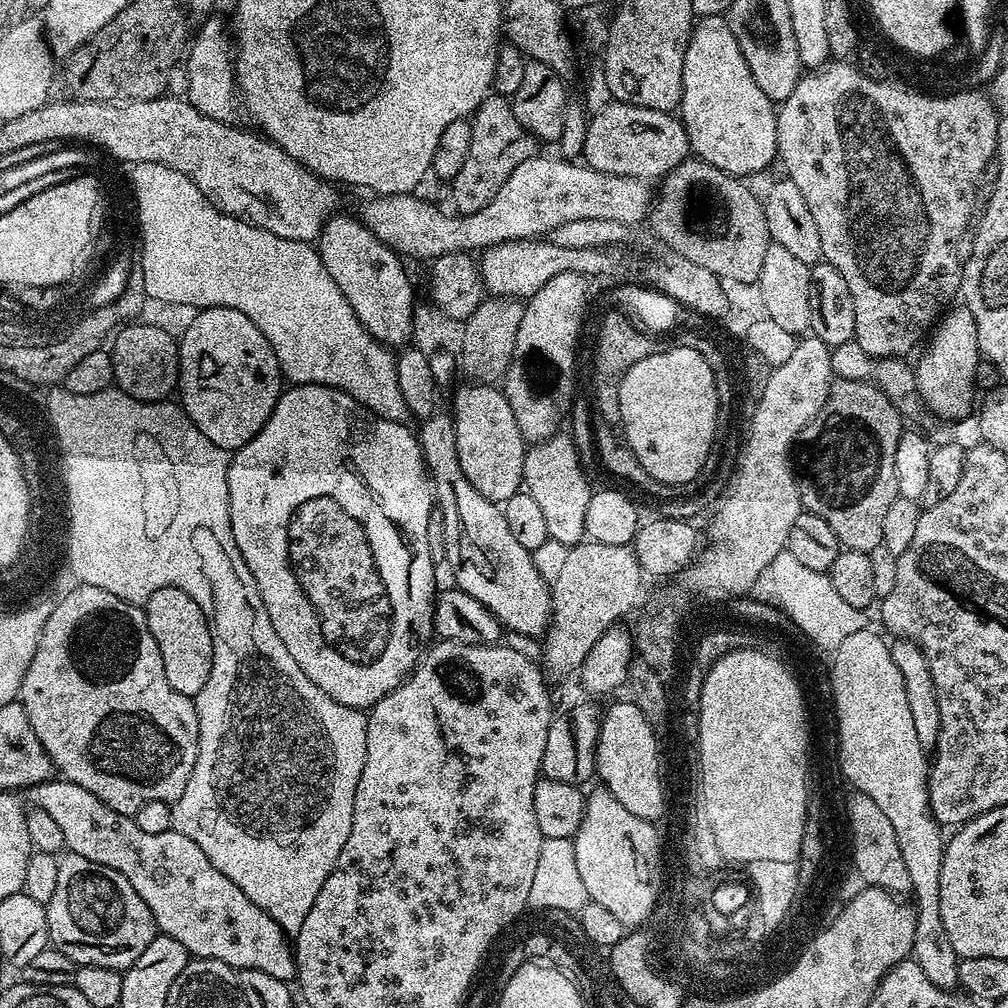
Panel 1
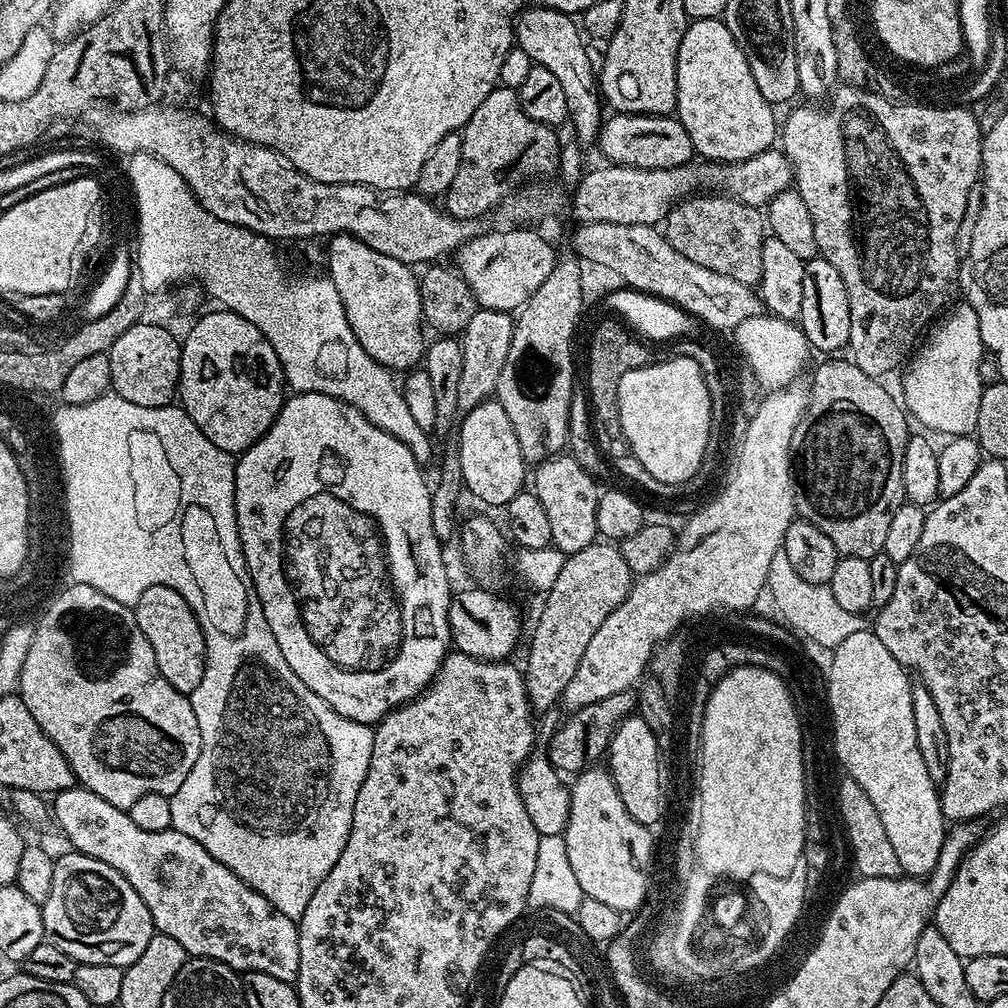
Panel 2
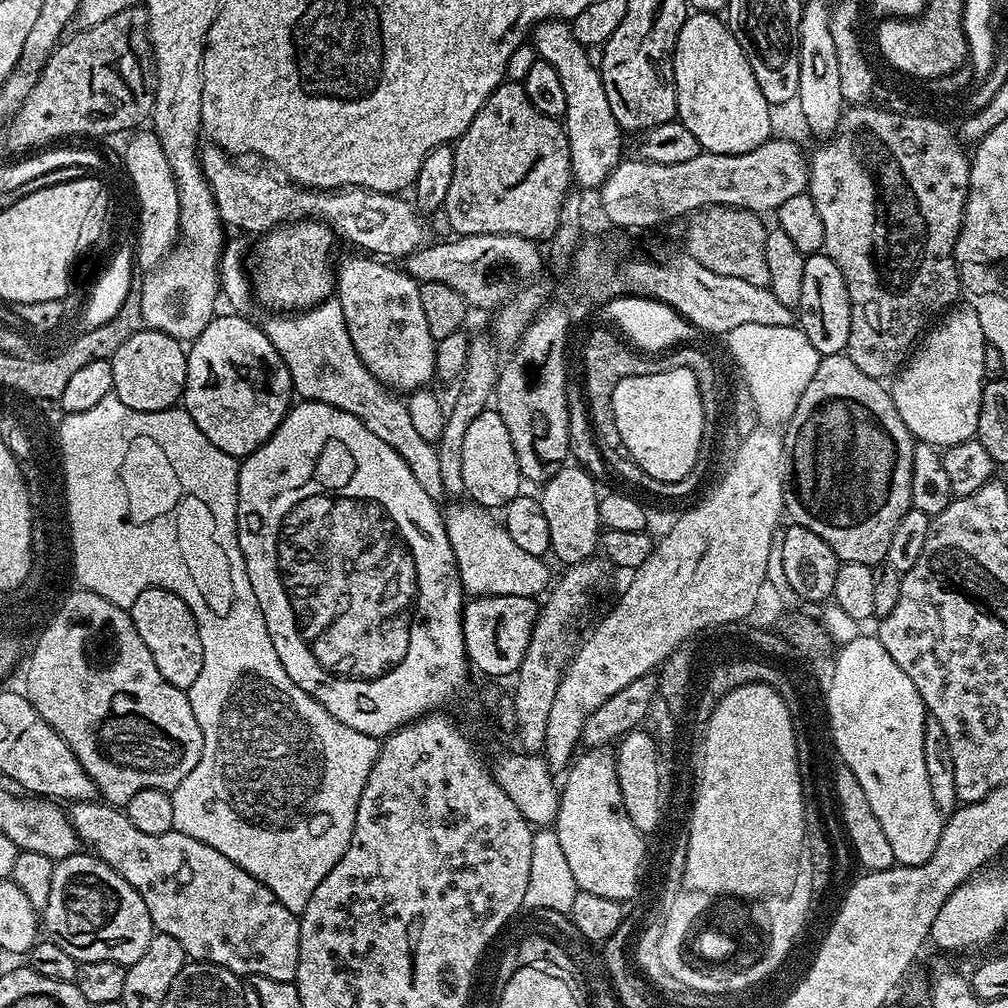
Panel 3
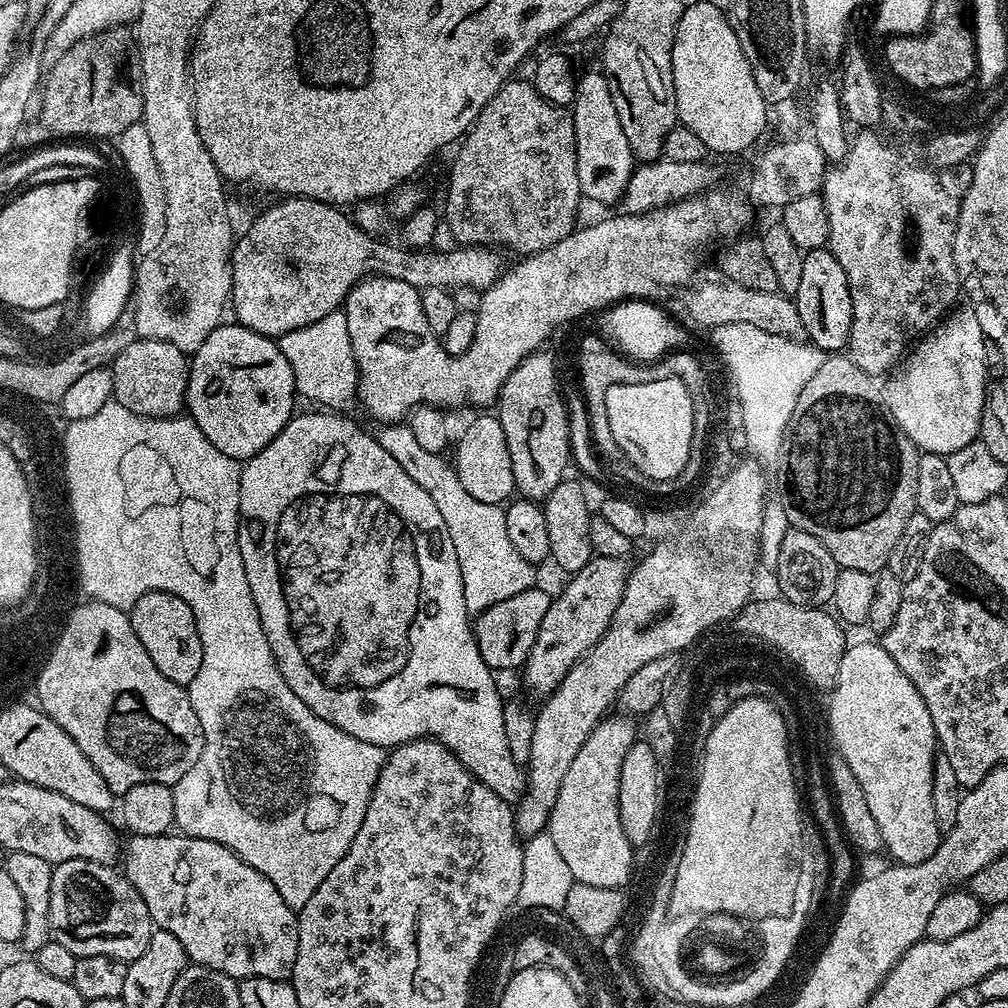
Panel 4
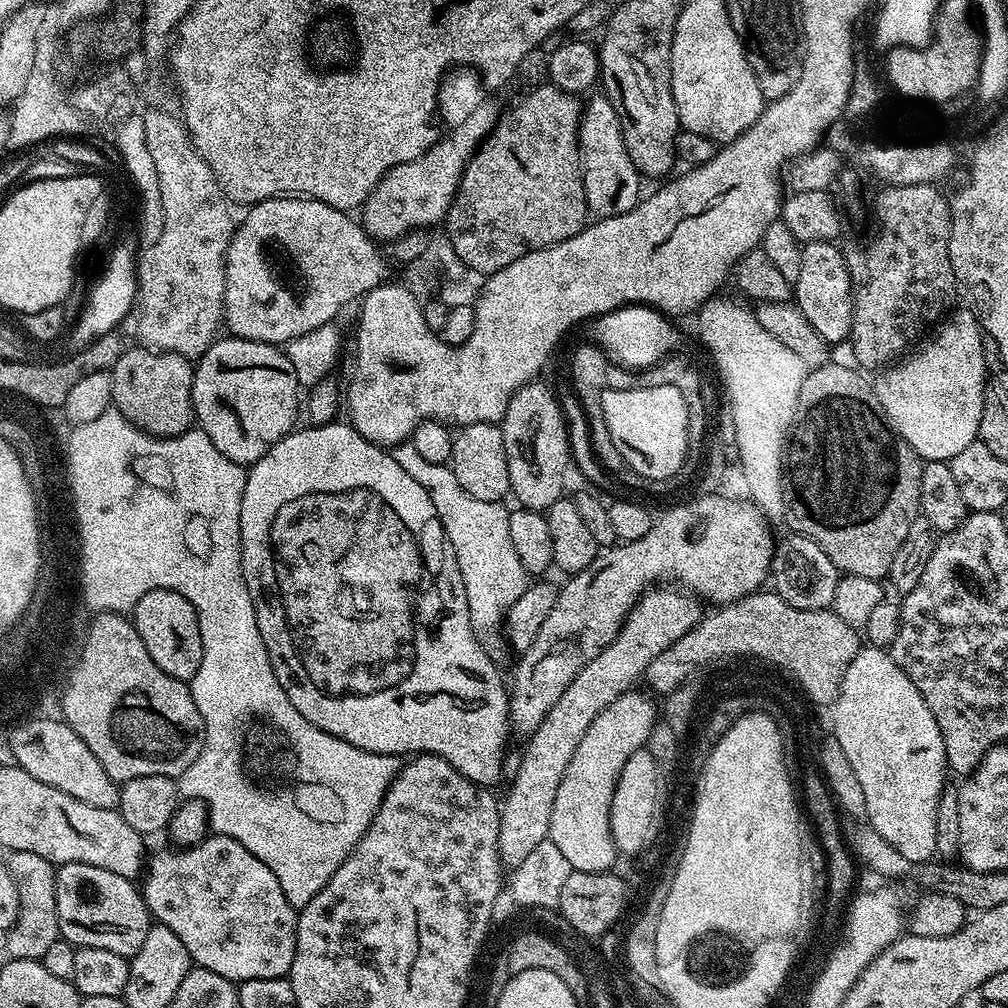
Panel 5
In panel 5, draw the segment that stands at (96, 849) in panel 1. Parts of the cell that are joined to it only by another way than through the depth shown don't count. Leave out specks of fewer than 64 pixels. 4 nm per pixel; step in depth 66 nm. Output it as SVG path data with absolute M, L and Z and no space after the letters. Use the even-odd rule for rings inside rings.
M208 834L200 844L171 851L160 852L147 861L142 895L151 919L165 924L182 938L182 946L186 946L193 965L214 970L214 974L222 974L222 978L233 982L287 977L296 953L298 912L286 902L286 894L282 894L282 885L274 878L274 870L254 858L254 854L240 842L234 842L234 838L215 834Z

